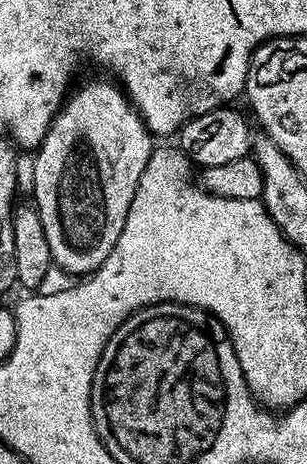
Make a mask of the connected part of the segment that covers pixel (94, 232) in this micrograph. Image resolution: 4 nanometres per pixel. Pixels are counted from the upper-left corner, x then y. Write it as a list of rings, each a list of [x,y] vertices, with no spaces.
[[[103,79],[96,83],[83,83],[68,94],[51,128],[34,152],[35,168],[29,171],[35,195],[33,206],[41,217],[41,226],[45,228],[52,264],[58,270],[60,267],[71,275],[79,275],[75,277],[87,277],[98,271],[105,257],[113,253],[113,245],[117,245],[117,237],[121,237],[121,229],[125,229],[129,205],[153,150],[153,136],[135,106],[114,82],[111,83]]]

